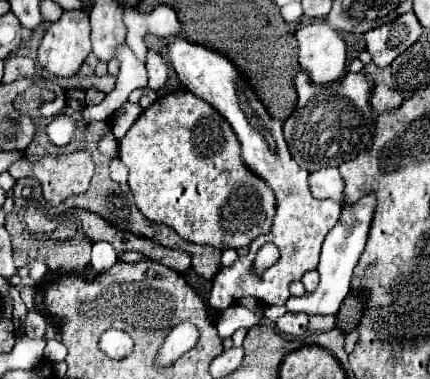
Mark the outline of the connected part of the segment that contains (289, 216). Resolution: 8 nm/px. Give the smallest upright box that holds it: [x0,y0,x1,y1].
[170,38,342,310]

